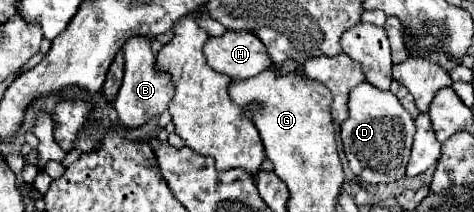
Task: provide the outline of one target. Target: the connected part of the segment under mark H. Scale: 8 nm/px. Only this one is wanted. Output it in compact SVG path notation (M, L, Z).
M228 30L222 36L210 36L204 44L204 56L216 72L230 78L252 78L272 64L262 42L244 30Z

